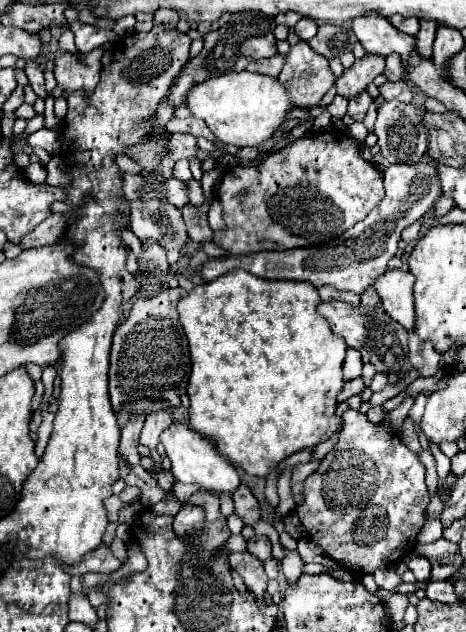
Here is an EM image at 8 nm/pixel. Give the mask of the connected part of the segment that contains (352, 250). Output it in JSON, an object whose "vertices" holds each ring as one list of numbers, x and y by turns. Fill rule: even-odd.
{"vertices":[[414,163,414,165,390,165,384,173,386,197,376,209,368,213,366,219,356,223,352,229,340,237,328,241,326,245,290,249,290,251,262,251,252,255,230,255,224,259,212,259,202,265,202,277,212,281,228,271,244,269,260,279,294,279,308,281,314,287,332,285,336,289,362,293,362,289,374,285,376,277,384,275,388,261,396,255,400,233,414,221,424,217,426,211,440,197,438,167,434,163]]}

